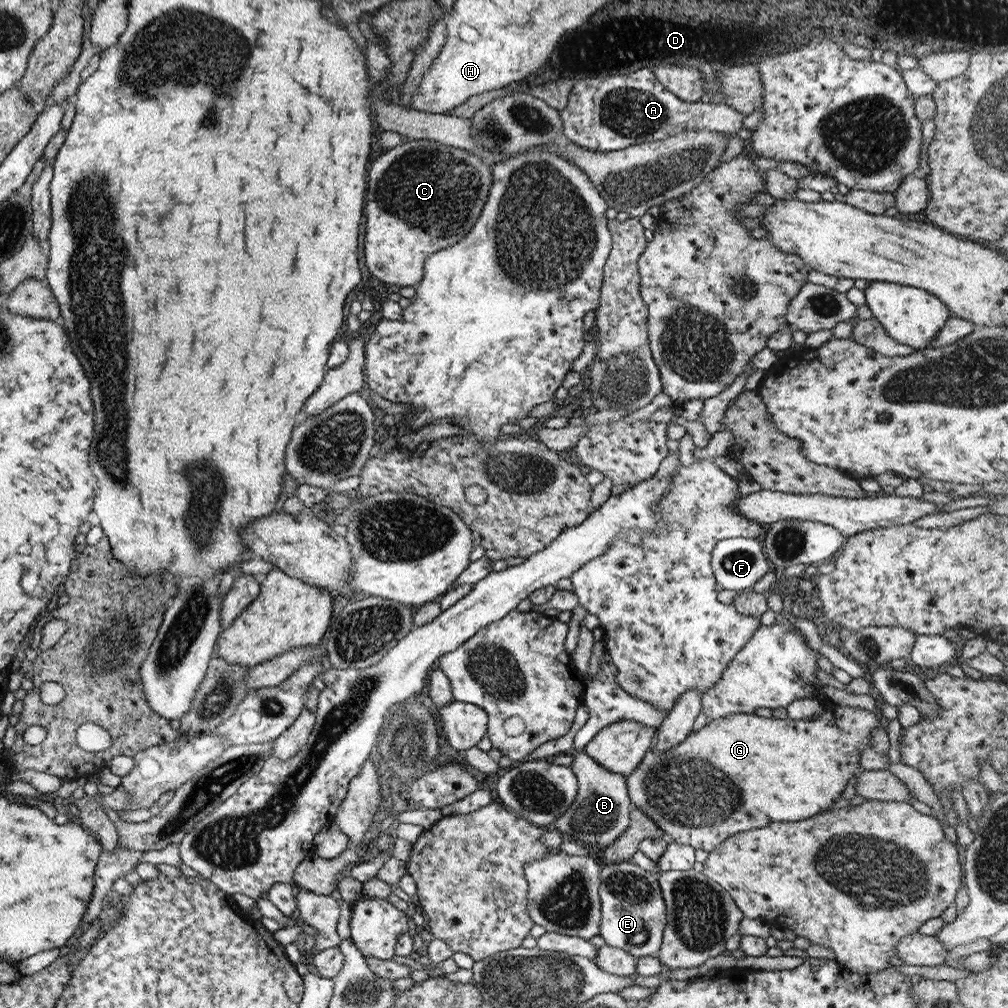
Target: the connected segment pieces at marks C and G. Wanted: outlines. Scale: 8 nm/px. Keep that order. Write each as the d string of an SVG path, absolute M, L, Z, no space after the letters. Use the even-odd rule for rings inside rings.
M426 139L408 140L379 156L372 164L370 172L368 172L368 184L365 195L366 234L364 234L364 262L368 270L372 273L372 276L378 278L381 282L397 284L402 288L408 286L416 287L420 284L424 276L424 263L427 262L427 258L431 254L434 254L434 252L444 250L448 248L448 246L460 242L460 240L468 234L468 230L472 230L476 218L480 216L480 212L482 212L482 208L484 208L486 198L490 195L493 176L491 168L492 166L486 166L486 164L482 162L482 159L475 153Z
M849 705L826 706L824 714L796 722L762 718L754 713L729 715L686 736L672 750L658 754L649 749L642 762L626 775L629 798L669 839L712 852L733 834L773 822L798 822L826 812L842 798L854 772L862 769L862 752L871 746L870 736L881 726L875 712Z

